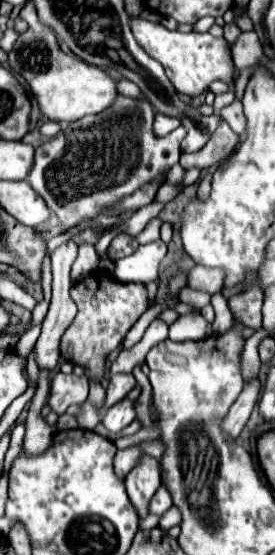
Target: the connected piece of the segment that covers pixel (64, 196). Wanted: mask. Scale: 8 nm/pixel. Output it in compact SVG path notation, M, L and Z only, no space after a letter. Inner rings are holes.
M118 97L114 109L108 109L102 115L82 117L80 121L70 123L64 131L60 131L54 139L42 143L34 155L34 169L30 171L28 183L42 195L50 211L66 225L74 227L84 217L96 217L102 209L114 207L118 199L134 193L146 181L158 179L162 171L170 169L180 159L180 141L186 135L186 127L178 127L176 133L166 137L154 137L154 109L148 101L132 101L128 97Z

